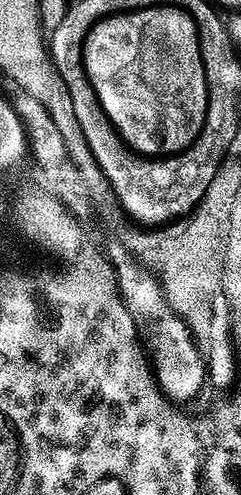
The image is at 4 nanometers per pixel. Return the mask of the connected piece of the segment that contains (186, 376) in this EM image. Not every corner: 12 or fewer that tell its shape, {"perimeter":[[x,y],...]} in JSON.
{"perimeter":[[155,277],[123,287],[161,390],[185,404],[206,359]]}

